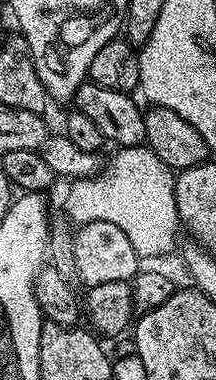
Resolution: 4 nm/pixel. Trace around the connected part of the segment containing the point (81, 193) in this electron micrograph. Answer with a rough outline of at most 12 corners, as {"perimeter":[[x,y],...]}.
{"perimeter":[[122,146],[68,183],[73,224],[107,220],[138,259],[178,245],[174,171]]}

